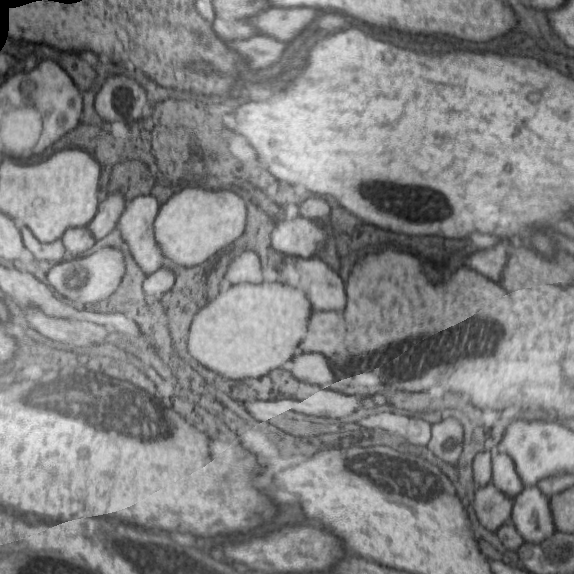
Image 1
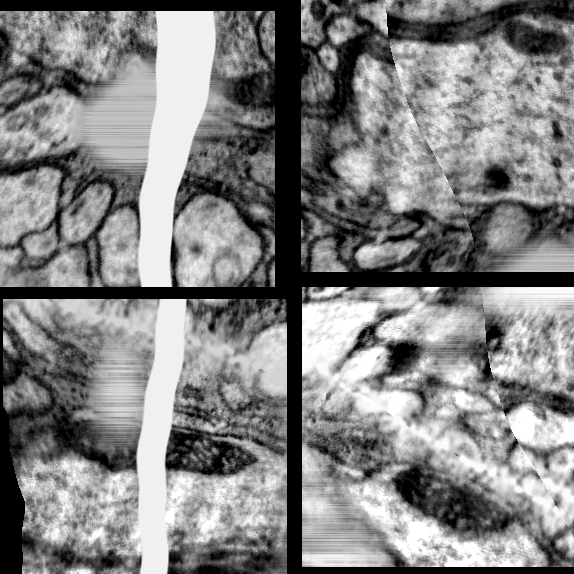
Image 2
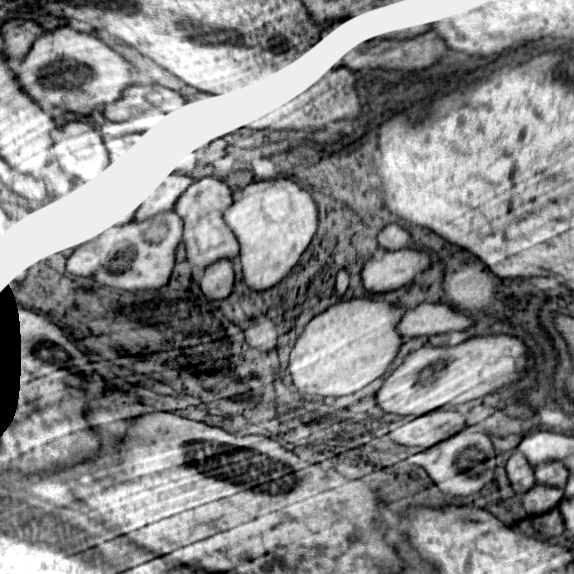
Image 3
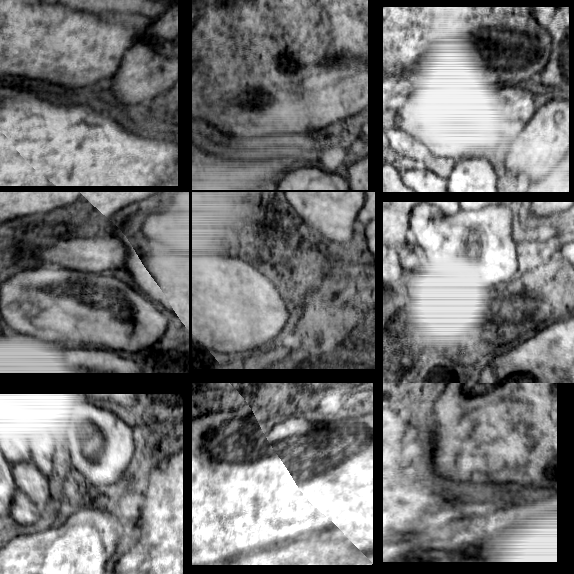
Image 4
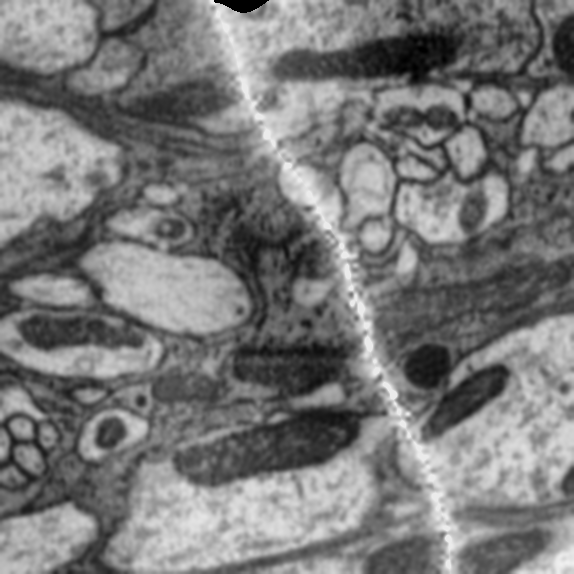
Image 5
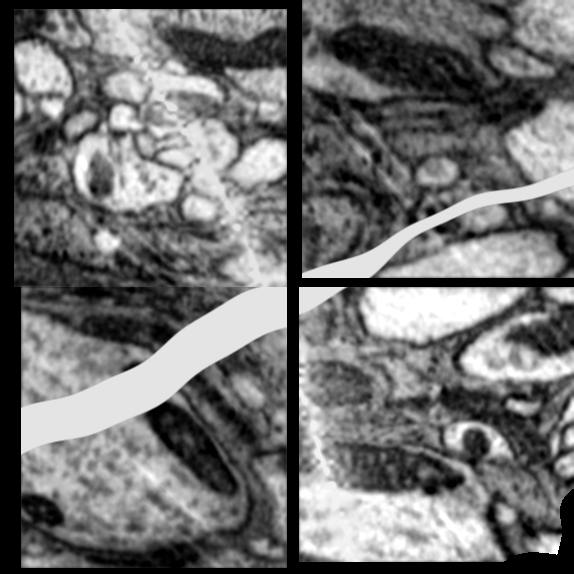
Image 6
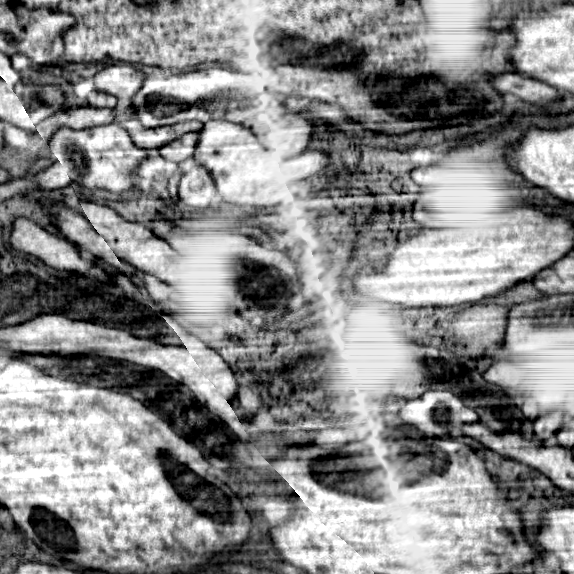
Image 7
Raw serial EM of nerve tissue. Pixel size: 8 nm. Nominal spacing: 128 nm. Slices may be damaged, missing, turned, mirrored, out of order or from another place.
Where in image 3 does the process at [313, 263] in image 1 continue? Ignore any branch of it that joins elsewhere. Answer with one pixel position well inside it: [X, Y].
[435, 319]

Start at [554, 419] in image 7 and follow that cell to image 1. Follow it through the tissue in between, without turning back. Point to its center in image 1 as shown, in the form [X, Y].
[493, 510]

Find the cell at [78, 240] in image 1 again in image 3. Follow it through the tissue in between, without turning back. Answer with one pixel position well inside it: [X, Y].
[80, 151]

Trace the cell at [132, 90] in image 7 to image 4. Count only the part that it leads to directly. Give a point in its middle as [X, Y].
[511, 104]

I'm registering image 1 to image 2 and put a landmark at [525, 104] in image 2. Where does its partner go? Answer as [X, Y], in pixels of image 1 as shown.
[483, 137]

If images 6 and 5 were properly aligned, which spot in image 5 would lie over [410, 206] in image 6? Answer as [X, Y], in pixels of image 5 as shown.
[165, 219]

